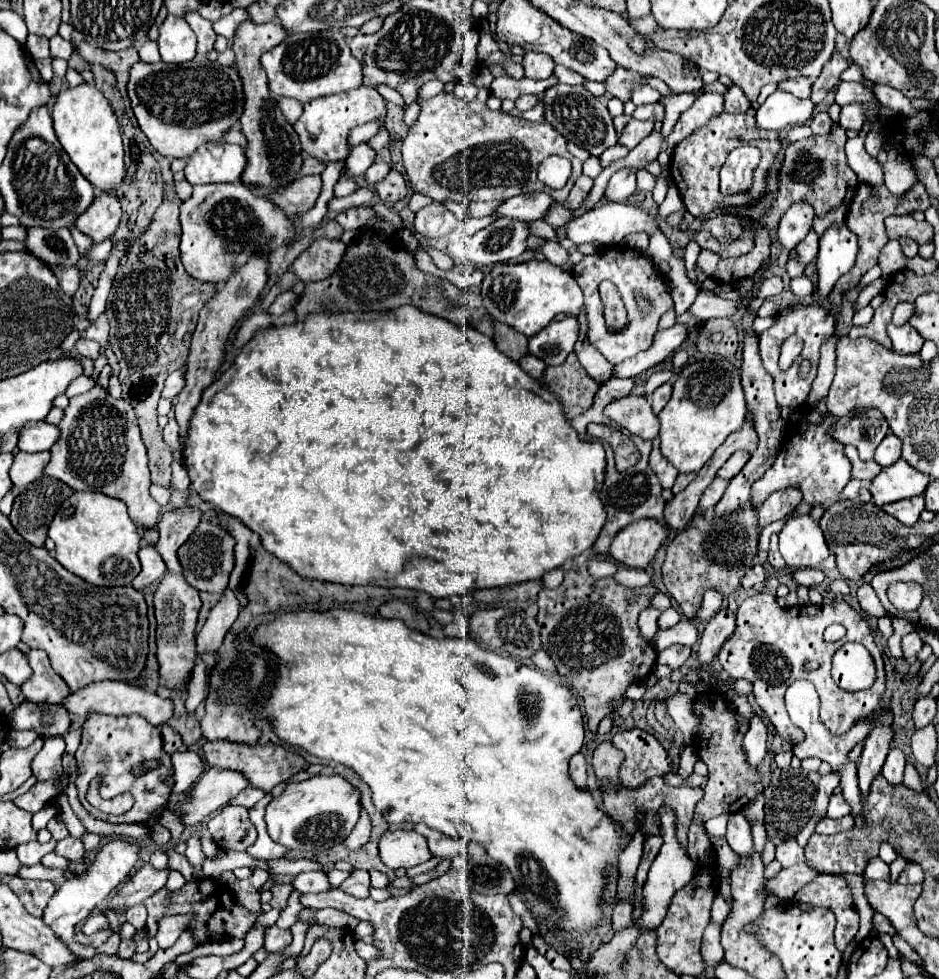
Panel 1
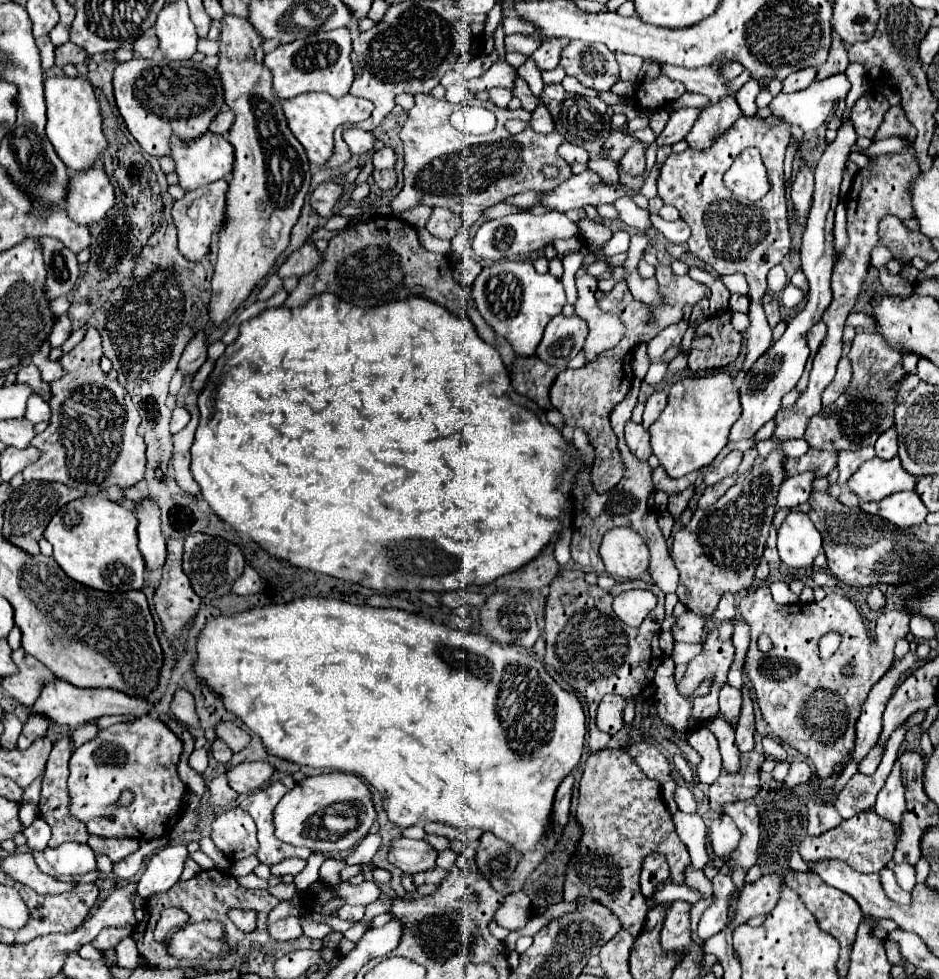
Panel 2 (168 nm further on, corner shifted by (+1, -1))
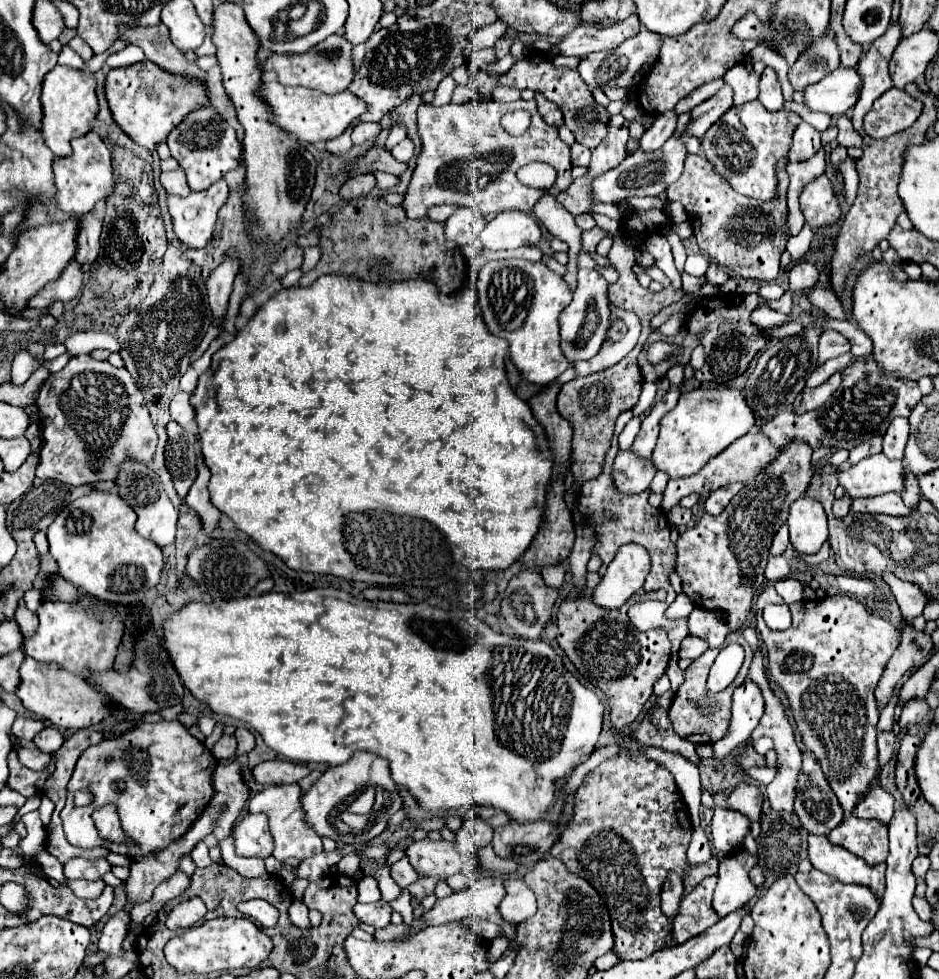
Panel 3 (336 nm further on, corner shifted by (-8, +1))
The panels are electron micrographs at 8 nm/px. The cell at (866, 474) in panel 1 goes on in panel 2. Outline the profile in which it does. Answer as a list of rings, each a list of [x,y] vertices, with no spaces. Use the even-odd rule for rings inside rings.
[[[866,447],[866,449],[856,449],[856,451],[840,451],[838,453],[838,485],[844,487],[846,481],[850,479],[850,473],[854,473],[864,461],[874,457],[874,447]]]

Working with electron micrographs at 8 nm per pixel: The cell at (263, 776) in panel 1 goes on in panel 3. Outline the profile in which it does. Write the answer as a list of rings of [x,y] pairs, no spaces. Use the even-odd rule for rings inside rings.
[[[223,735],[223,737],[219,739],[219,743],[213,747],[213,755],[215,755],[219,761],[233,757],[235,751],[237,751],[237,741],[235,741],[233,735]]]

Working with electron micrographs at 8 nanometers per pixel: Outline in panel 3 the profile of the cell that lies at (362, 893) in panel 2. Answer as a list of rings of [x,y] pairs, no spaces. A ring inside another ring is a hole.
[[[363,877],[361,881],[357,881],[357,891],[359,891],[359,901],[363,901],[363,903],[371,903],[371,901],[381,899],[379,885],[377,885],[375,877]]]

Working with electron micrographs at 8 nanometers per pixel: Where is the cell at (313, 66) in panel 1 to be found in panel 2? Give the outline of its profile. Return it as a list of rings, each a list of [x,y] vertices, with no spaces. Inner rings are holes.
[[[342,27],[336,31],[314,33],[288,45],[278,45],[264,57],[264,65],[272,71],[272,83],[278,99],[290,99],[308,91],[322,91],[332,97],[342,97],[354,81],[350,51],[350,31]]]

